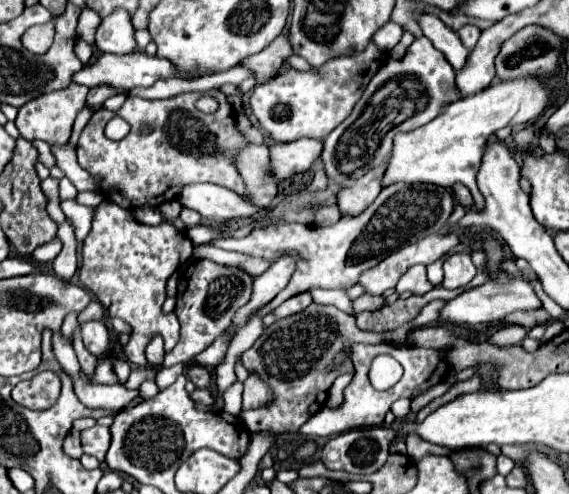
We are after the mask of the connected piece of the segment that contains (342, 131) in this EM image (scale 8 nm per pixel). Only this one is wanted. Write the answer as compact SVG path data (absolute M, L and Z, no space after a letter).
M416 38L406 50L404 58L386 58L374 78L368 82L364 94L356 102L350 116L340 122L324 140L322 162L330 180L344 184L348 178L360 178L368 170L386 162L392 150L392 138L398 132L414 130L436 118L444 106L460 100L456 88L456 72L448 66L448 60L428 42L428 38Z

